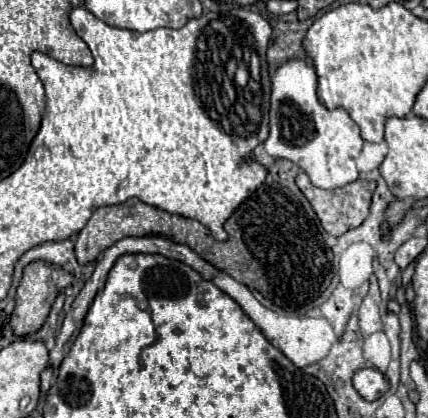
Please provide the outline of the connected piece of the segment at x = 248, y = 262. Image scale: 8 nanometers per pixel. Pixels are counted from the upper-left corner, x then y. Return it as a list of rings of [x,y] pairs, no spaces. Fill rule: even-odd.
[[[275,160],[269,166],[267,180],[255,190],[225,222],[225,230],[231,240],[217,242],[197,220],[169,214],[155,206],[149,206],[137,198],[131,198],[117,206],[103,206],[93,212],[85,228],[79,232],[75,242],[77,262],[89,264],[99,258],[103,250],[113,246],[117,240],[127,236],[165,236],[171,242],[191,246],[203,260],[225,274],[237,274],[237,282],[259,290],[275,306],[287,314],[295,314],[299,308],[311,304],[331,284],[333,252],[325,244],[325,230],[309,200],[295,184],[299,166],[289,160]],[[241,268],[245,272],[241,272]]]

